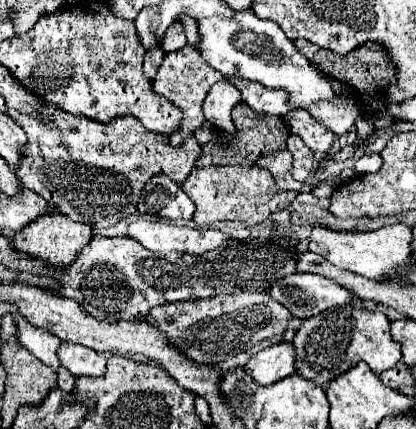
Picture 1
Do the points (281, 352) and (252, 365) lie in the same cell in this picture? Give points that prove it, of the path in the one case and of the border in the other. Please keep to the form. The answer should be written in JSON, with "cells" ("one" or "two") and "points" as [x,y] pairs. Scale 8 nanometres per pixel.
{"cells":"one","points":[[283,359]]}

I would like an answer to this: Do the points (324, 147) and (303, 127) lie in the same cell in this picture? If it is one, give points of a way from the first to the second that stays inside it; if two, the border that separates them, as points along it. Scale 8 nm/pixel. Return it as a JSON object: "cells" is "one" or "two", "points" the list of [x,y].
{"cells":"one","points":[[310,141]]}

